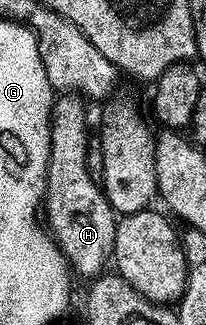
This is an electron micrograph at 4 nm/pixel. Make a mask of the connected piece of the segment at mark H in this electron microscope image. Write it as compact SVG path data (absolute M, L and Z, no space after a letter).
M61 94L54 99L43 220L70 269L76 275L78 272L81 276L93 278L104 269L101 267L105 263L110 263L119 216L109 204L102 185L93 180L87 170L87 146L91 133L85 107L86 101L76 94Z

